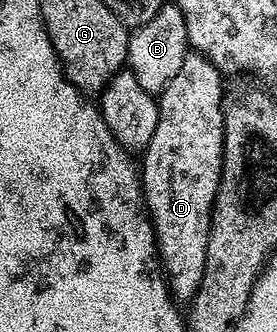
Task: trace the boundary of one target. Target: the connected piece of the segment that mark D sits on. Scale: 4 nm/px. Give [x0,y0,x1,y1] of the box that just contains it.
[140,53,224,300]

